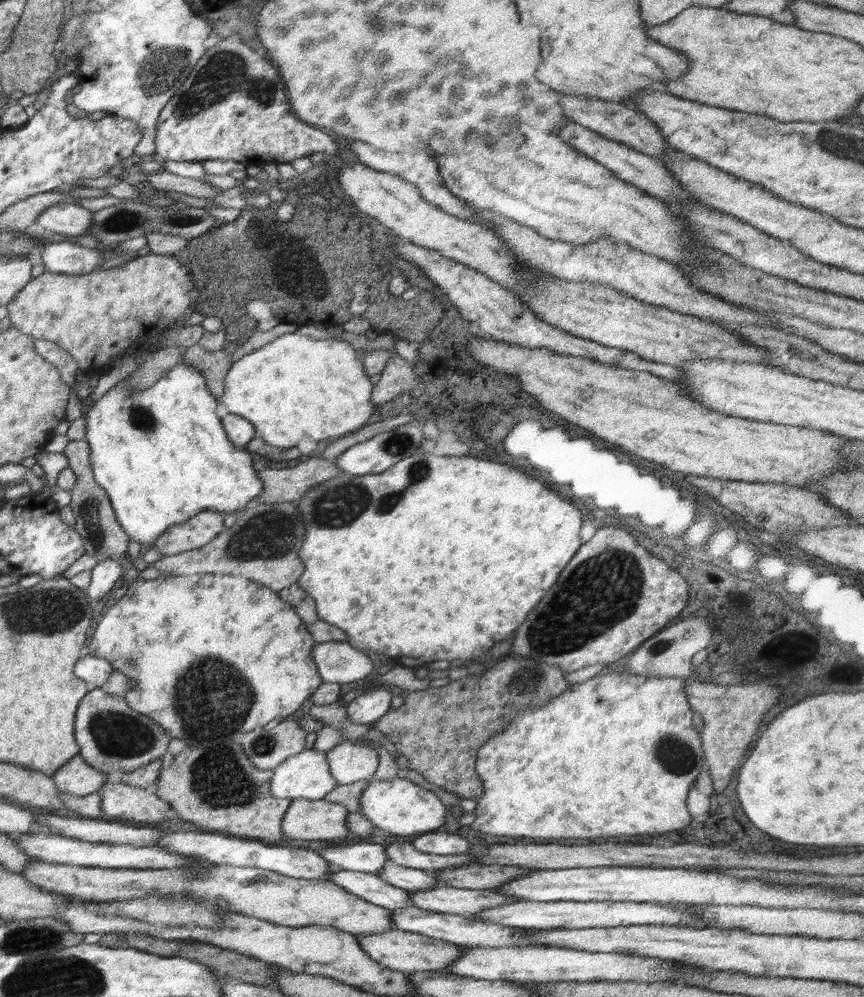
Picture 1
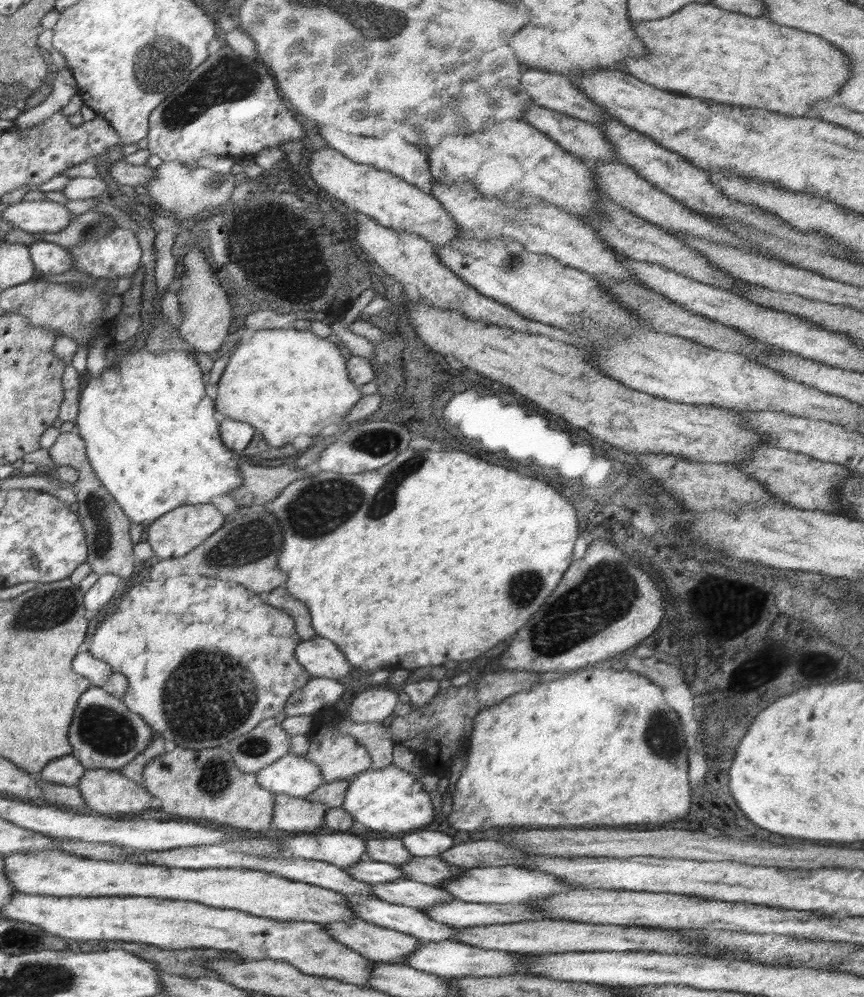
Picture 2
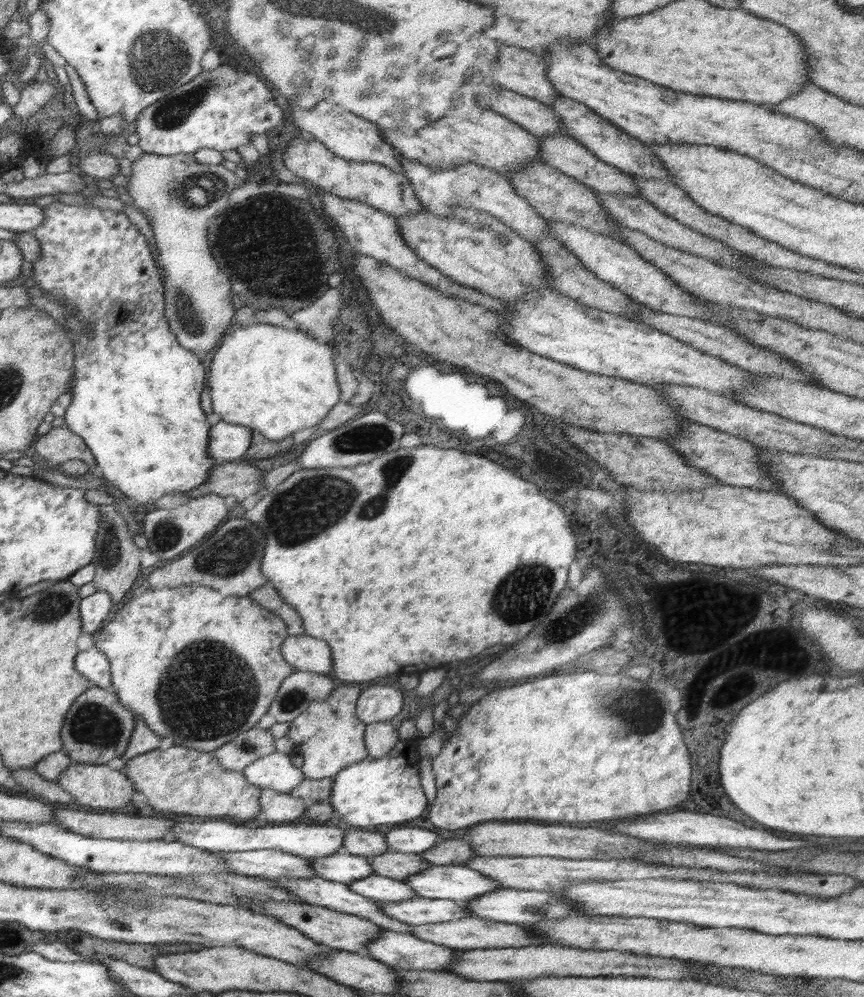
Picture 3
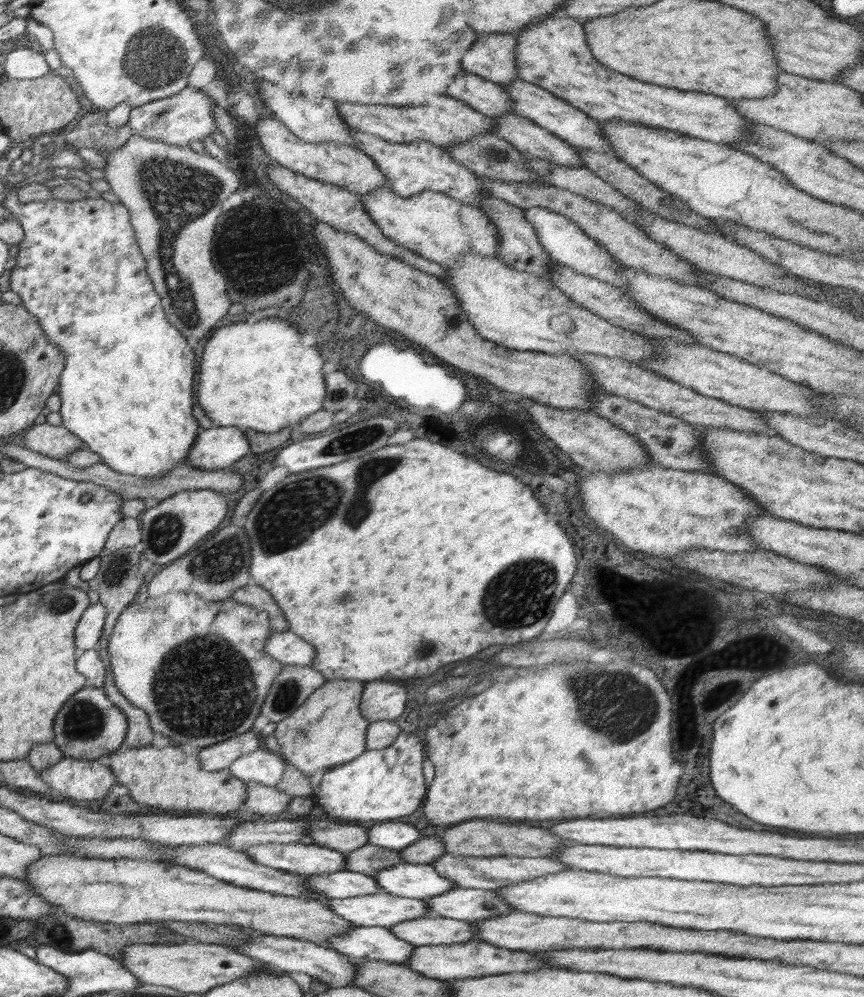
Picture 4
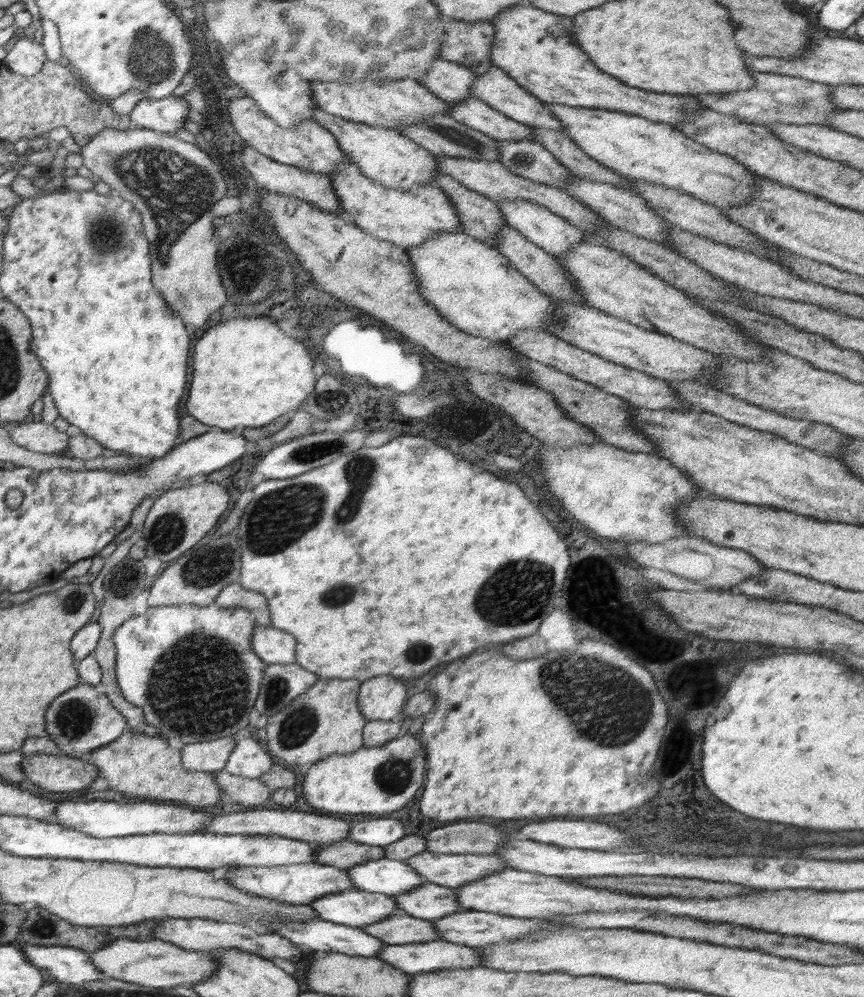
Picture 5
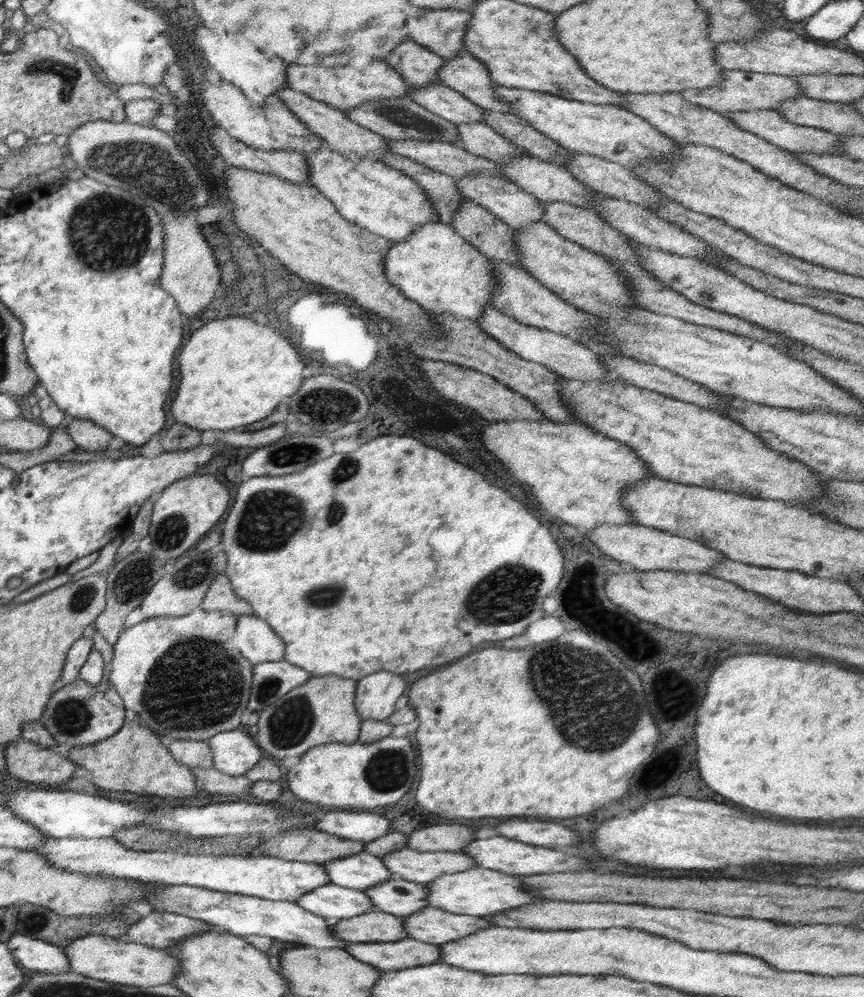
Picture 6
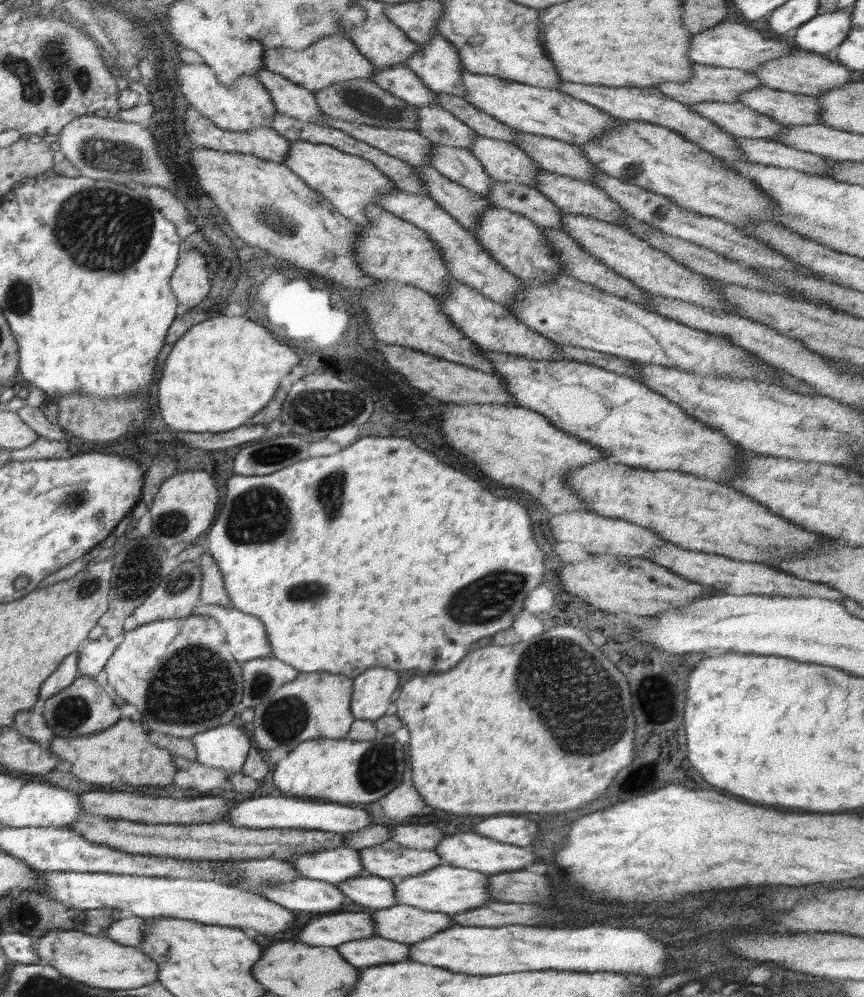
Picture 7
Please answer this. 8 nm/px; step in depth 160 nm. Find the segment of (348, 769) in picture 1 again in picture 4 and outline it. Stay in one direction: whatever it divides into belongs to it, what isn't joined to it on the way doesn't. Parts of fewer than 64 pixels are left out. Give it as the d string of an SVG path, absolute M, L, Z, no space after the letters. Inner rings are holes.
M336 679L326 681L319 686L287 720L276 723L273 736L278 739L278 751L290 765L300 770L301 773L313 775L316 770L330 770L333 766L351 762L359 758L366 751L365 739L369 720L362 718L359 704L365 683L356 679Z

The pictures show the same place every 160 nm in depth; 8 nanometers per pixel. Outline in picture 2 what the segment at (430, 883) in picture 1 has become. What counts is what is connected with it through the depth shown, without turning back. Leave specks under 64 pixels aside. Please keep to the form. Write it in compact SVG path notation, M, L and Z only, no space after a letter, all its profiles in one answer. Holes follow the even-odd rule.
M364 858L364 860L348 866L345 870L350 877L369 882L369 884L392 882L404 877L398 866L370 858Z

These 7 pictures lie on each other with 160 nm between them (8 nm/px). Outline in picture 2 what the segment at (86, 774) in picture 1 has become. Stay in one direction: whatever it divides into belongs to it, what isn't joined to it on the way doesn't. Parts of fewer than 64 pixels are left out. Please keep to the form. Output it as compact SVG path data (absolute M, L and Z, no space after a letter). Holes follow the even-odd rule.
M66 755L48 762L38 773L45 781L65 786L78 786L86 767L74 756Z

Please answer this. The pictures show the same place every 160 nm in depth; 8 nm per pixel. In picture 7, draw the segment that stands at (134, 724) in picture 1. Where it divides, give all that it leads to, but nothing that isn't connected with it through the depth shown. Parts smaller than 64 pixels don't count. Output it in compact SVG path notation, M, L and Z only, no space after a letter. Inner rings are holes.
M87 676L75 678L70 686L46 700L40 713L58 738L80 738L102 733L117 725L120 720L120 710L108 698L96 677Z

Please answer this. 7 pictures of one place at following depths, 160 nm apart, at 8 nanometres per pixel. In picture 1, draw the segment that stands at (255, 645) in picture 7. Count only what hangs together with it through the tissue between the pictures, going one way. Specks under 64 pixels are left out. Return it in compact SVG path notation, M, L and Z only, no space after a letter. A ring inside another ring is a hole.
M346 641L316 643L311 650L323 682L354 682L368 676L374 668L370 657L352 648Z

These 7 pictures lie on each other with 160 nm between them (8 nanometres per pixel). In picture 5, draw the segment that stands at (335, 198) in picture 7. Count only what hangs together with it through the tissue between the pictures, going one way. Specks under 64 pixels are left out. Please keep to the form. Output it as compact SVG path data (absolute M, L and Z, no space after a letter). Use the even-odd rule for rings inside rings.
M340 165L328 174L345 218L367 234L405 249L422 246L436 234L461 230L456 209L448 195L436 185L414 185L411 189L391 189L364 176L356 165Z

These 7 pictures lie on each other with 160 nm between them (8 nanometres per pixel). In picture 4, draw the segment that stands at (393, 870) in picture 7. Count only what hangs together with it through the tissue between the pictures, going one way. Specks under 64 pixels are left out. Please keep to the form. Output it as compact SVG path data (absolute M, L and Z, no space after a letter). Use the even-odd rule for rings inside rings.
M444 853L432 867L436 873L444 878L451 878L455 886L460 888L490 889L496 890L504 885L511 885L531 878L543 877L547 874L559 873L568 870L558 859L550 857L466 857L452 853Z

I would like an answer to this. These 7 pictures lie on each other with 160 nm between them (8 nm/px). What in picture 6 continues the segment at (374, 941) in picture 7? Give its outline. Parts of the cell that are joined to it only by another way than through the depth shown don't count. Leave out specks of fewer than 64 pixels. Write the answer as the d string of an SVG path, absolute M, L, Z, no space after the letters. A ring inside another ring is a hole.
M411 938L397 940L394 942L363 942L344 945L343 949L360 962L367 962L382 971L397 971L415 966L434 964L439 962L439 945L420 942Z

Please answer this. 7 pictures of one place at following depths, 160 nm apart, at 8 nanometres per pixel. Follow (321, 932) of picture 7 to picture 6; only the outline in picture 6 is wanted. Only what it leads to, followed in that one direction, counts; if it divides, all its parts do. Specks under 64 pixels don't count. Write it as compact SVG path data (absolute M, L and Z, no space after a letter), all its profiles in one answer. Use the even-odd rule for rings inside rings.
M376 909L352 918L337 919L331 933L338 940L350 943L394 942L407 938L404 921L405 917Z

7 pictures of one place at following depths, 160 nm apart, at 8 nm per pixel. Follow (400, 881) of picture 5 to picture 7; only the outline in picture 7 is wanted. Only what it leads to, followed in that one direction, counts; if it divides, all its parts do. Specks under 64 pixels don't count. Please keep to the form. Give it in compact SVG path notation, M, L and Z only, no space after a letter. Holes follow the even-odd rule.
M346 846L335 848L332 850L314 851L311 853L300 853L291 856L288 859L282 859L290 863L298 875L304 878L311 878L314 880L323 880L331 882L332 884L341 883L344 880L356 878L360 876L368 876L368 872L364 870L364 864L360 861L359 851Z

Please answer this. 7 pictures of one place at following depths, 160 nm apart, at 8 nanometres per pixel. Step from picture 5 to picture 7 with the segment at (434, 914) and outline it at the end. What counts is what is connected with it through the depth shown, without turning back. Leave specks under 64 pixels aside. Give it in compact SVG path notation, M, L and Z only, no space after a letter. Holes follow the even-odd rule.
M368 875L344 880L335 885L353 902L372 910L389 909L397 905L393 879Z

